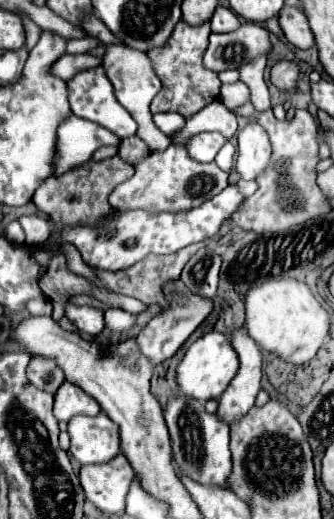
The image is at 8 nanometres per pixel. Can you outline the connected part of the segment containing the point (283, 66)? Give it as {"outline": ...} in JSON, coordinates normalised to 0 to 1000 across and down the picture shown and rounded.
{"outline":[[[832,118],[814,129],[808,152],[826,168],[838,168],[856,179],[886,175],[886,152],[892,152],[892,125],[874,118]]]}

